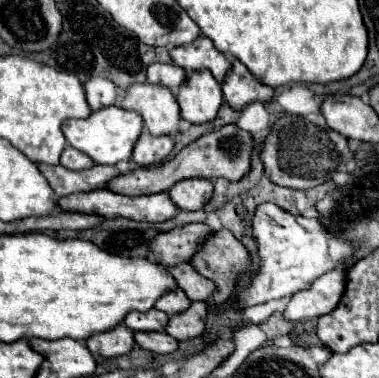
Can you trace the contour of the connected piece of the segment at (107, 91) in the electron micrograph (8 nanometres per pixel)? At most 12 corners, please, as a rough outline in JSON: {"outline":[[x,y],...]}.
{"outline":[[88,79],[84,91],[92,111],[116,101],[110,79]]}

